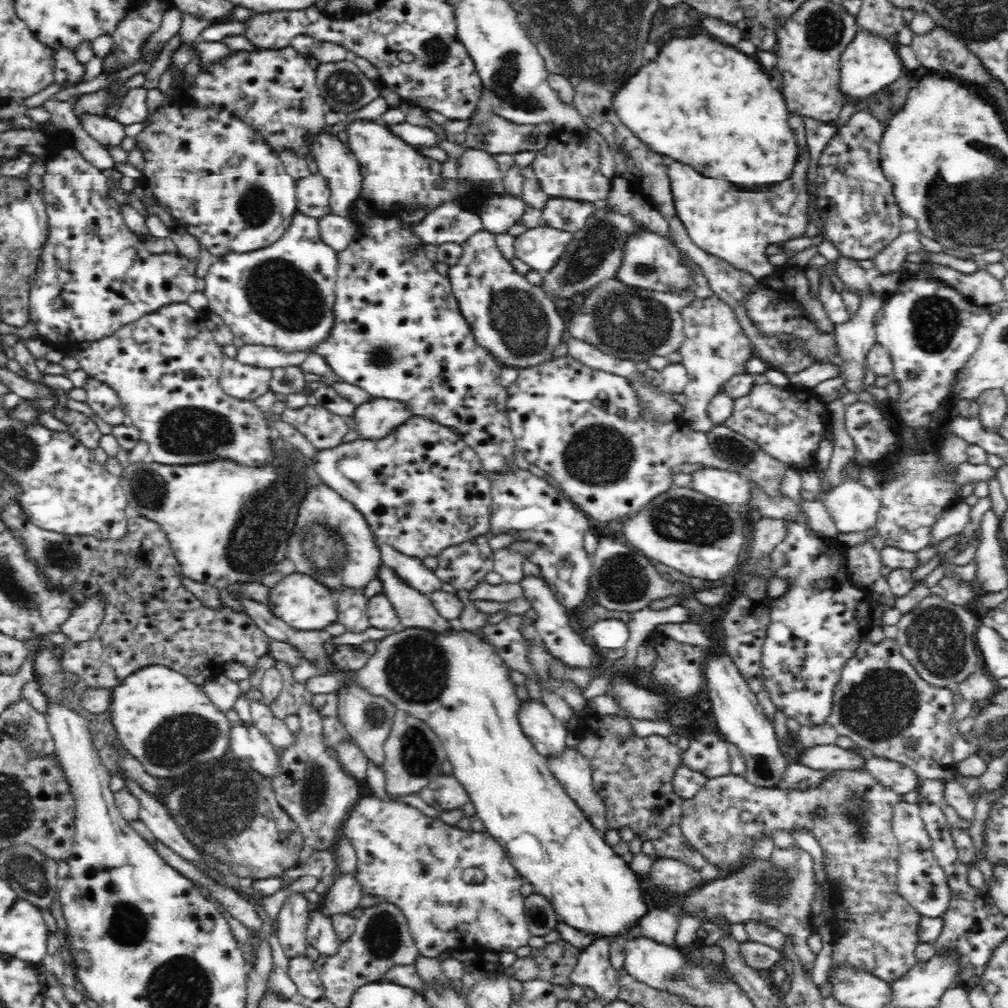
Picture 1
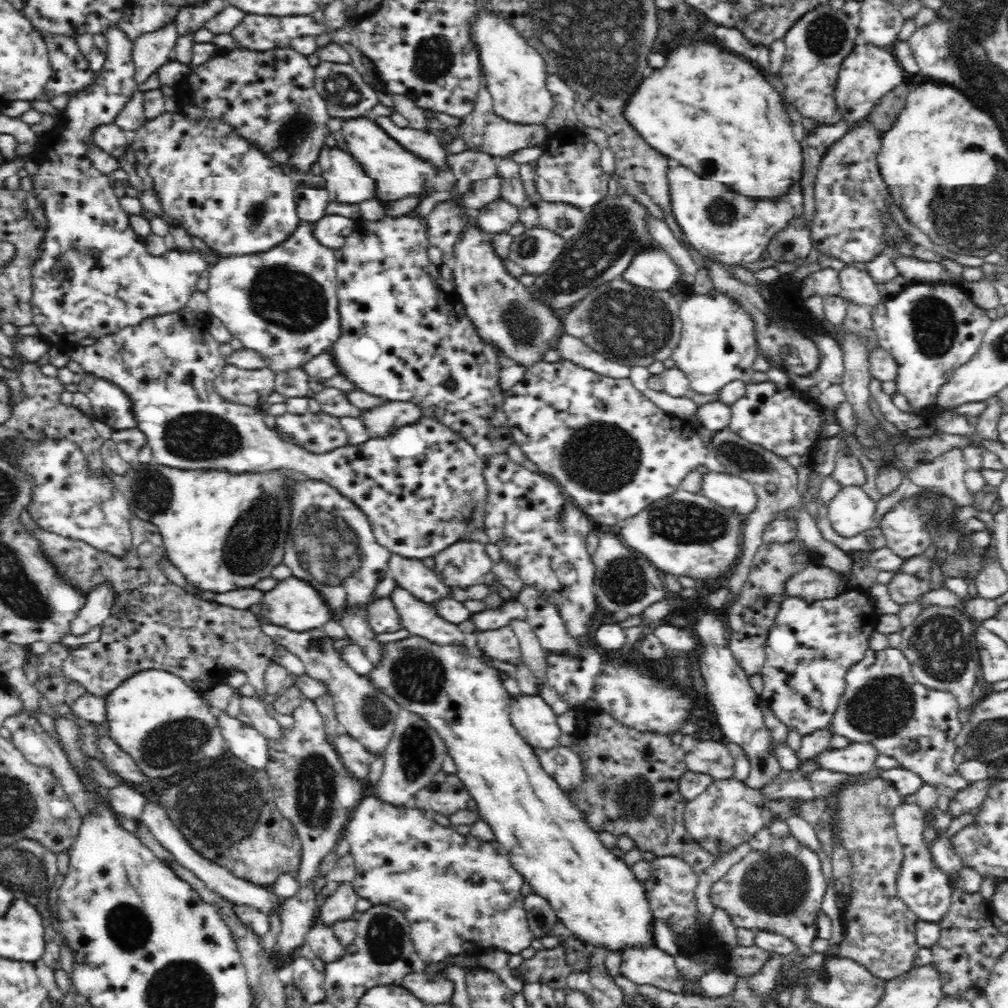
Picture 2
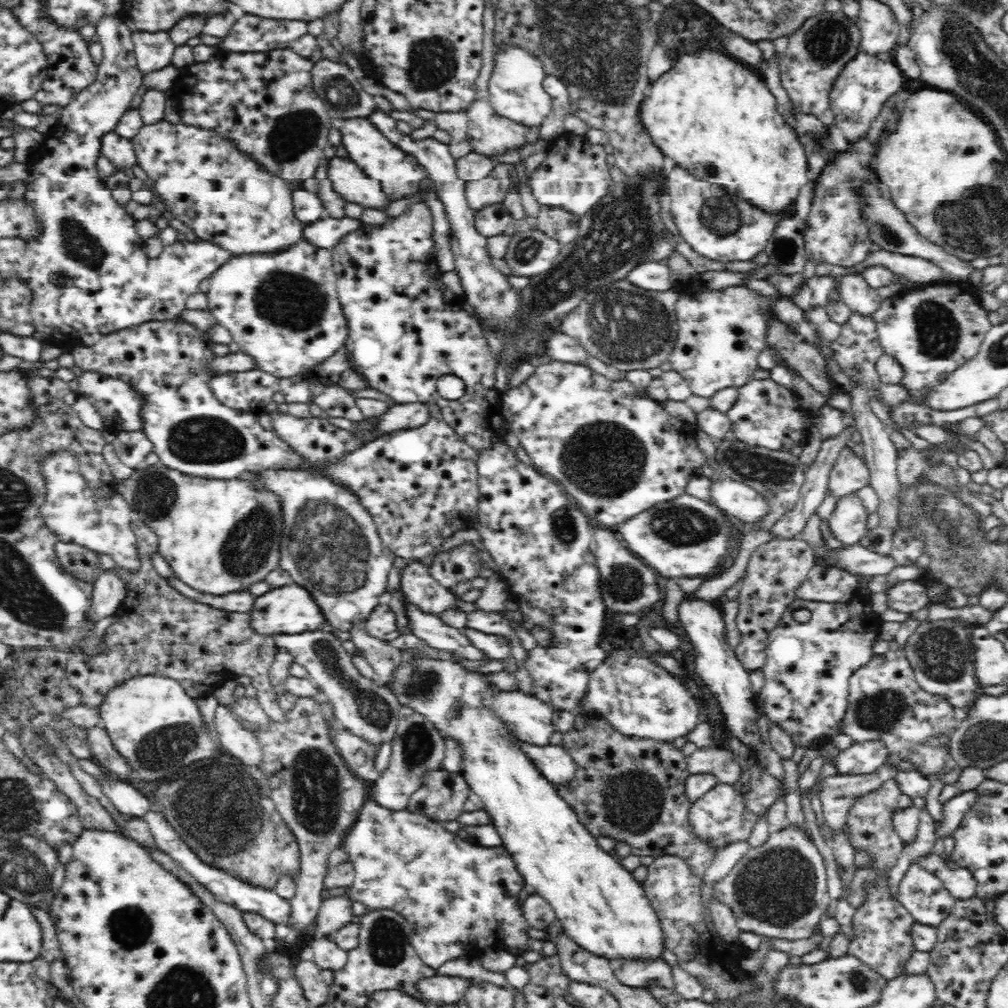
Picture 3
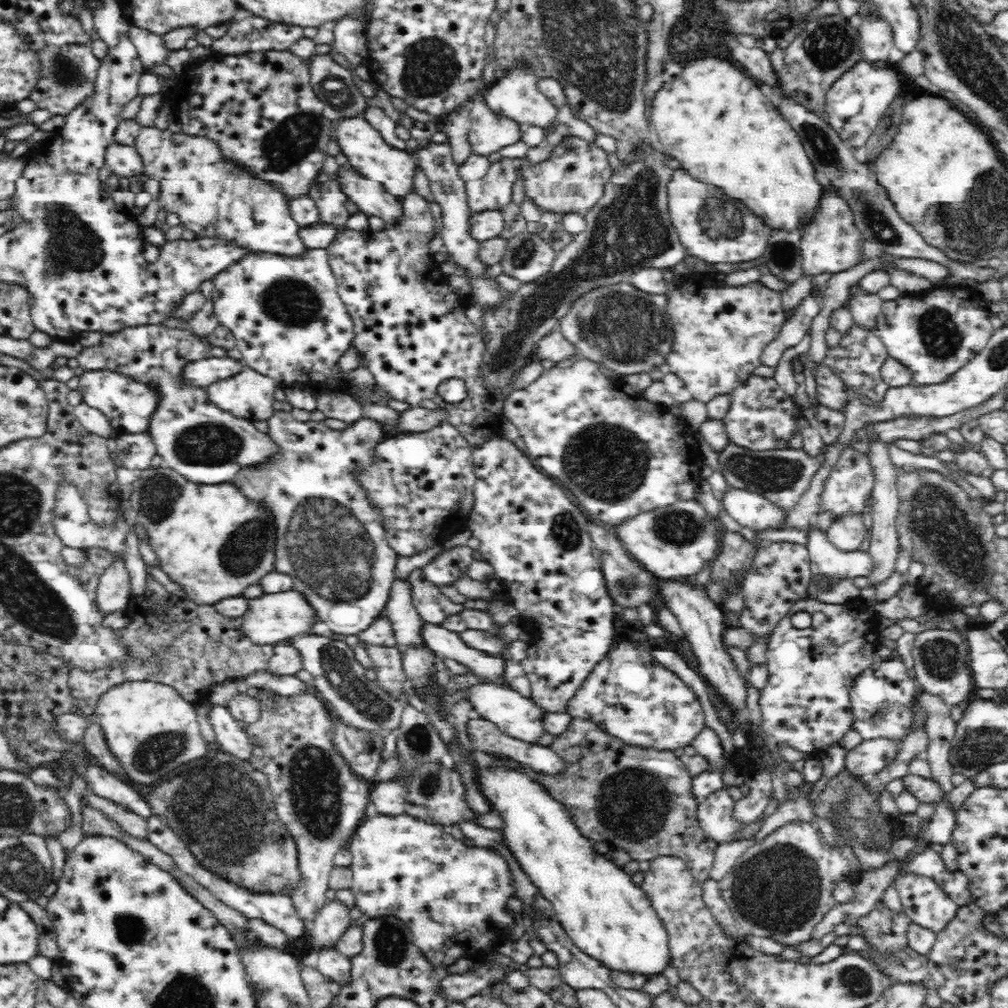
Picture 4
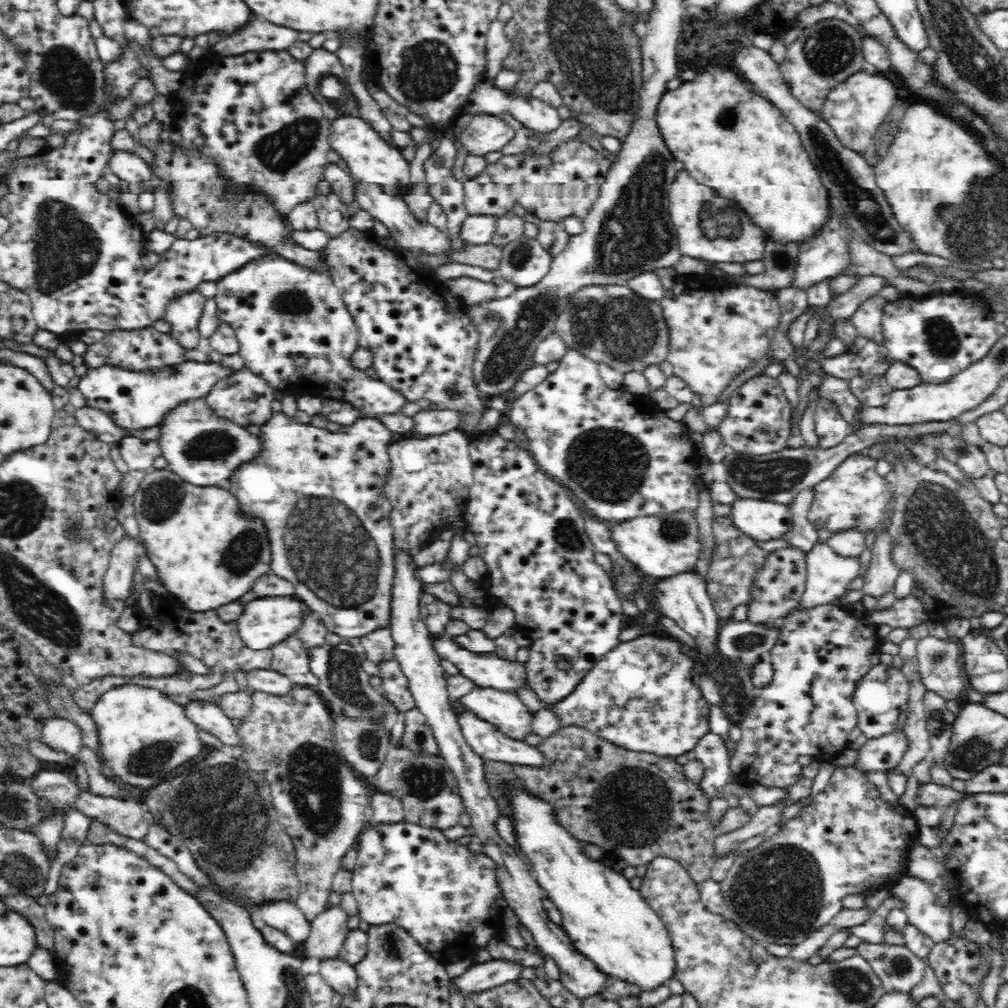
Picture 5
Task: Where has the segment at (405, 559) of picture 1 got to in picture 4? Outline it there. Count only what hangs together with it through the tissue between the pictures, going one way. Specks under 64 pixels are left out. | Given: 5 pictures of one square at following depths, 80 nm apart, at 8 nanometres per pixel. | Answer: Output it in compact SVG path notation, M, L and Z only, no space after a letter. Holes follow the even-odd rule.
M414 568L405 580L412 593L412 605L425 621L441 624L448 616L467 610L464 604L452 602L438 585L427 580L423 568Z

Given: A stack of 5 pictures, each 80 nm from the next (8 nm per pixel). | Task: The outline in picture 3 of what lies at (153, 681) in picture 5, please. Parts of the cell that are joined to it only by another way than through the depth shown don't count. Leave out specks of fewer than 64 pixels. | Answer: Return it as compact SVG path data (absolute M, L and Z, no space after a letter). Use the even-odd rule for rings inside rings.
M144 523L144 536L136 534L136 553L140 568L131 572L120 565L111 568L112 575L120 579L126 590L126 598L122 601L114 614L114 622L106 628L105 634L101 636L98 643L98 652L71 652L70 660L66 664L66 675L70 685L81 692L81 700L88 705L100 705L106 698L106 694L126 680L134 676L144 674L157 674L157 676L170 676L190 687L190 692L198 696L200 692L212 690L227 677L248 676L250 684L256 688L256 698L262 705L264 712L273 722L286 722L286 714L277 703L277 690L270 685L268 672L277 654L274 639L270 635L258 633L252 627L253 614L248 612L227 612L226 610L213 608L208 604L201 604L179 592L174 585L170 585L167 579L162 578L152 566L152 556L161 552L161 545L150 525Z

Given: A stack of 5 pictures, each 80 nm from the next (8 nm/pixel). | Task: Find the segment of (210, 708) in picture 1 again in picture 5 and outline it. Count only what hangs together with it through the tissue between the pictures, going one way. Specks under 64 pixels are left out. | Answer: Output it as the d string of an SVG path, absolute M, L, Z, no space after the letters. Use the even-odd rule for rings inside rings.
M124 684L107 690L93 706L90 716L100 733L100 751L106 757L105 770L110 776L119 778L120 782L139 788L149 788L160 781L182 762L188 762L200 756L208 749L202 742L200 730L186 713L186 706L170 697L166 691L153 686Z

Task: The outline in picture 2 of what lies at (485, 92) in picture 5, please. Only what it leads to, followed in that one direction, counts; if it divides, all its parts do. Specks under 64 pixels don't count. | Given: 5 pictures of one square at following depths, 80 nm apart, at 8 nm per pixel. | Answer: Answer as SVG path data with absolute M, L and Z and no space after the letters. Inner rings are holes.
M482 4L475 5L473 15L467 21L467 35L478 53L479 67L497 116L515 124L544 125L551 117L562 115L547 88L549 73L543 56L526 41L509 17Z

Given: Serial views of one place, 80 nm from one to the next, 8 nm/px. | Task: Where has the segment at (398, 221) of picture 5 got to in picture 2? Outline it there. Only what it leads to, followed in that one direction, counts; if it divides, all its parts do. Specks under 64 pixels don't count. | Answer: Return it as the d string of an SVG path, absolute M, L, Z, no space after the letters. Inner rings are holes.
M322 145L317 162L322 168L321 177L325 180L331 202L358 204L370 198L376 200L372 179L365 175L362 165L352 153L337 145Z

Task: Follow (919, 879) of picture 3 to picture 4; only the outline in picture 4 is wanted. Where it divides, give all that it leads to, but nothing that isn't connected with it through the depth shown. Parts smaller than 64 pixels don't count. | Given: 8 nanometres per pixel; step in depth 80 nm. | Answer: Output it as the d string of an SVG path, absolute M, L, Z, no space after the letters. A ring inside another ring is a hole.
M904 873L894 881L903 911L916 923L937 933L954 918L959 906L938 881L918 873Z

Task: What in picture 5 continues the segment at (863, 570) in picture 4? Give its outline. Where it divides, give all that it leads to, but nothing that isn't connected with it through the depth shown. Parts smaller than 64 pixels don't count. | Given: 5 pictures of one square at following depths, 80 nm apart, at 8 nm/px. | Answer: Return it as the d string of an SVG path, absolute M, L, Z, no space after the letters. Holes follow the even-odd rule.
M818 540L807 552L807 584L800 606L812 608L832 603L860 572L860 556L841 556L828 543Z

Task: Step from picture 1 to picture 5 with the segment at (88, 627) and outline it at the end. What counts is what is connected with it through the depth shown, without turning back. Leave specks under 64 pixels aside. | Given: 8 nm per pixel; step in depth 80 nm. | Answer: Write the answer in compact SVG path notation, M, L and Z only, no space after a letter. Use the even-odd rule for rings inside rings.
M128 536L115 544L109 568L102 578L104 605L110 607L113 603L122 603L128 606L129 599L133 596L134 566L142 551L140 544Z

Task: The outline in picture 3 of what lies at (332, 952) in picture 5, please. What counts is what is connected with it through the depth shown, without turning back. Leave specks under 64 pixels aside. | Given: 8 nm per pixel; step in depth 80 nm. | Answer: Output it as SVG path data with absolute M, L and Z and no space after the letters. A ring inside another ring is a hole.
M348 894L322 899L321 907L315 918L317 936L330 935L341 926L355 921L352 915L352 904L354 904L354 898Z

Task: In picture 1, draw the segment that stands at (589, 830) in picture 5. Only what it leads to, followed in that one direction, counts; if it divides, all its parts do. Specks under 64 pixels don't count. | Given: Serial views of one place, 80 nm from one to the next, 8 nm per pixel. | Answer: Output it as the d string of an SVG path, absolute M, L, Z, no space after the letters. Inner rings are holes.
M589 712L578 716L574 734L578 738L576 750L580 751L589 761L594 777L594 789L600 793L606 803L606 816L609 829L620 830L629 826L634 834L640 834L642 840L654 842L656 858L672 858L699 870L707 862L699 852L687 846L680 829L681 806L684 799L673 792L671 783L674 771L683 766L682 751L677 745L670 744L662 735L640 737L634 733L629 721L610 714L599 715Z

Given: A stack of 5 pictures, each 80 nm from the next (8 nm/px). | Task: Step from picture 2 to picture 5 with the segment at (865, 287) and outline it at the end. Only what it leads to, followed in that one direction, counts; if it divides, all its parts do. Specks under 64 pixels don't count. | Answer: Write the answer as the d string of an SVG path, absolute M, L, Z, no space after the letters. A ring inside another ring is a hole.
M880 294L863 300L851 316L858 334L864 335L879 344L884 344L881 318L887 301Z

